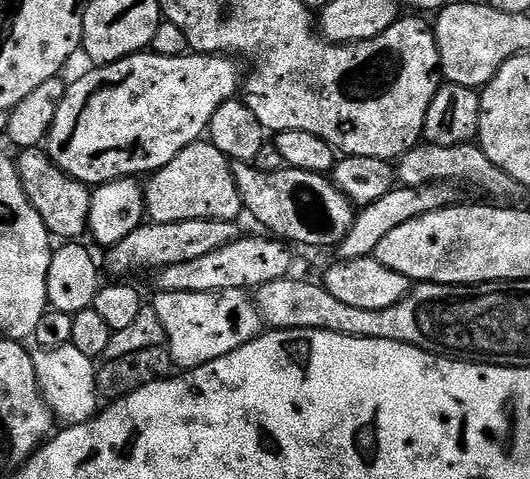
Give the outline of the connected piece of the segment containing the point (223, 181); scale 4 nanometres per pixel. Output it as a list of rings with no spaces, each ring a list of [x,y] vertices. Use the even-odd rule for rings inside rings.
[[[200,138],[185,146],[169,166],[150,177],[145,184],[147,201],[146,219],[153,224],[185,222],[186,220],[230,220],[238,221],[239,212],[244,211],[243,200],[237,190],[235,175],[231,173],[232,161],[227,159],[217,146]]]

